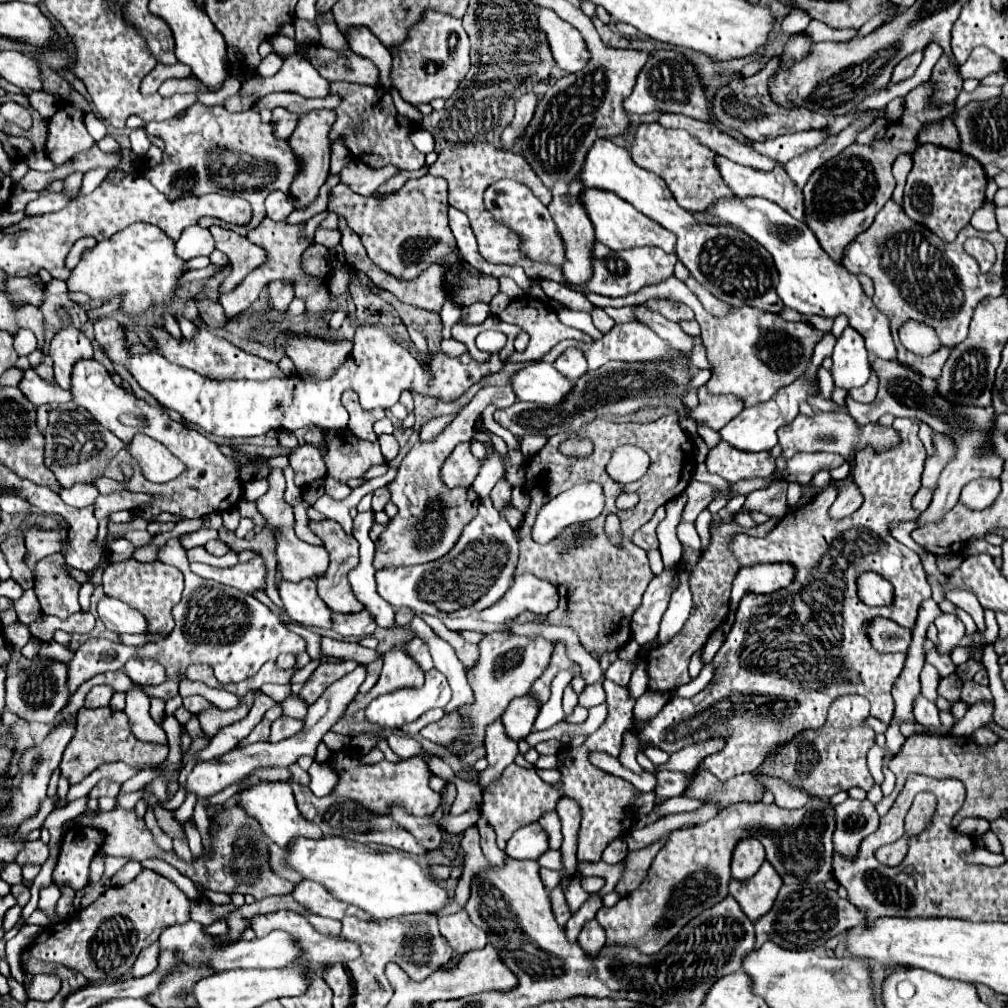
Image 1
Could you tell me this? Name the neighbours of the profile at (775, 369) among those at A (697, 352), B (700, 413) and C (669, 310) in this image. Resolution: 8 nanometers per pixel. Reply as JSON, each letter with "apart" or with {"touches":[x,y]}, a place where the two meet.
{"A":{"touches":[707,358]},"B":{"touches":[725,396]},"C":{"touches":[673,303]}}

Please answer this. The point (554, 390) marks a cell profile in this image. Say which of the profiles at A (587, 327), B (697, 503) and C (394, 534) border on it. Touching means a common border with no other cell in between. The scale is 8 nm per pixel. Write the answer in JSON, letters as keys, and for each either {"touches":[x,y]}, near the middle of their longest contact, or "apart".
{"A":"apart","B":"apart","C":{"touches":[513,391]}}

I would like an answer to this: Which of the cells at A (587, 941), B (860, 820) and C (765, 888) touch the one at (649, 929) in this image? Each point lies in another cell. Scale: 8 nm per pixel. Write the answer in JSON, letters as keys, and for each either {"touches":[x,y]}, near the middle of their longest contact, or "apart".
{"A":{"touches":[603,929]},"B":{"touches":[835,827]},"C":{"touches":[776,870]}}

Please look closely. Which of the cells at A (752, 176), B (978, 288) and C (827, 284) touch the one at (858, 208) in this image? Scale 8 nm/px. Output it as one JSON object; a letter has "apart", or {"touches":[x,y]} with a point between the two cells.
{"A":{"touches":[803,205]},"B":{"touches":[864,229]},"C":{"touches":[820,244]}}

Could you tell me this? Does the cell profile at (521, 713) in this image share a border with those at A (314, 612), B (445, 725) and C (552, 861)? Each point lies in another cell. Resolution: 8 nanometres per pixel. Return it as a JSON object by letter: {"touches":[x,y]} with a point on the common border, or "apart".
{"A":"apart","B":"apart","C":"apart"}

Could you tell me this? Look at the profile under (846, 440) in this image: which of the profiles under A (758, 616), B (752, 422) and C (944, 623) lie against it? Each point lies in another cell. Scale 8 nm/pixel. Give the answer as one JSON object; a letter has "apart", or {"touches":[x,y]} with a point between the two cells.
{"A":{"touches":[884,451]},"B":{"touches":[782,425]},"C":"apart"}

